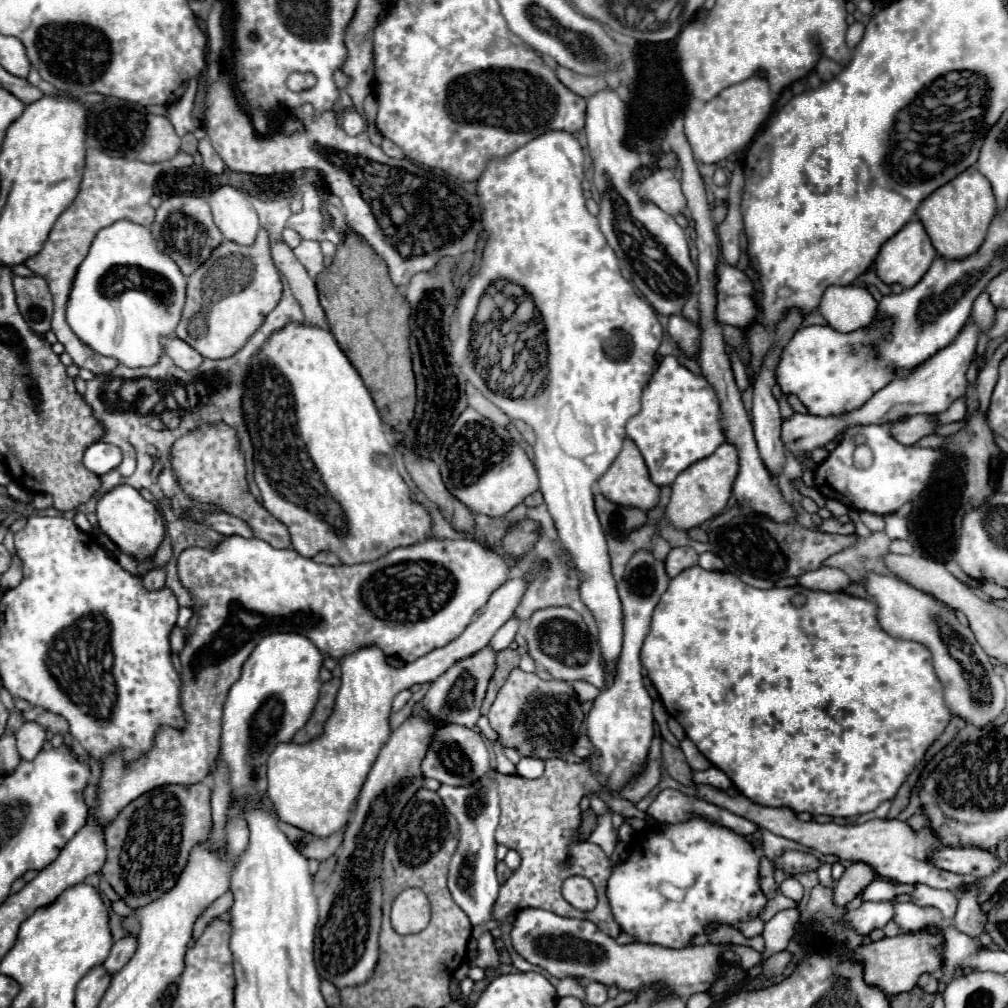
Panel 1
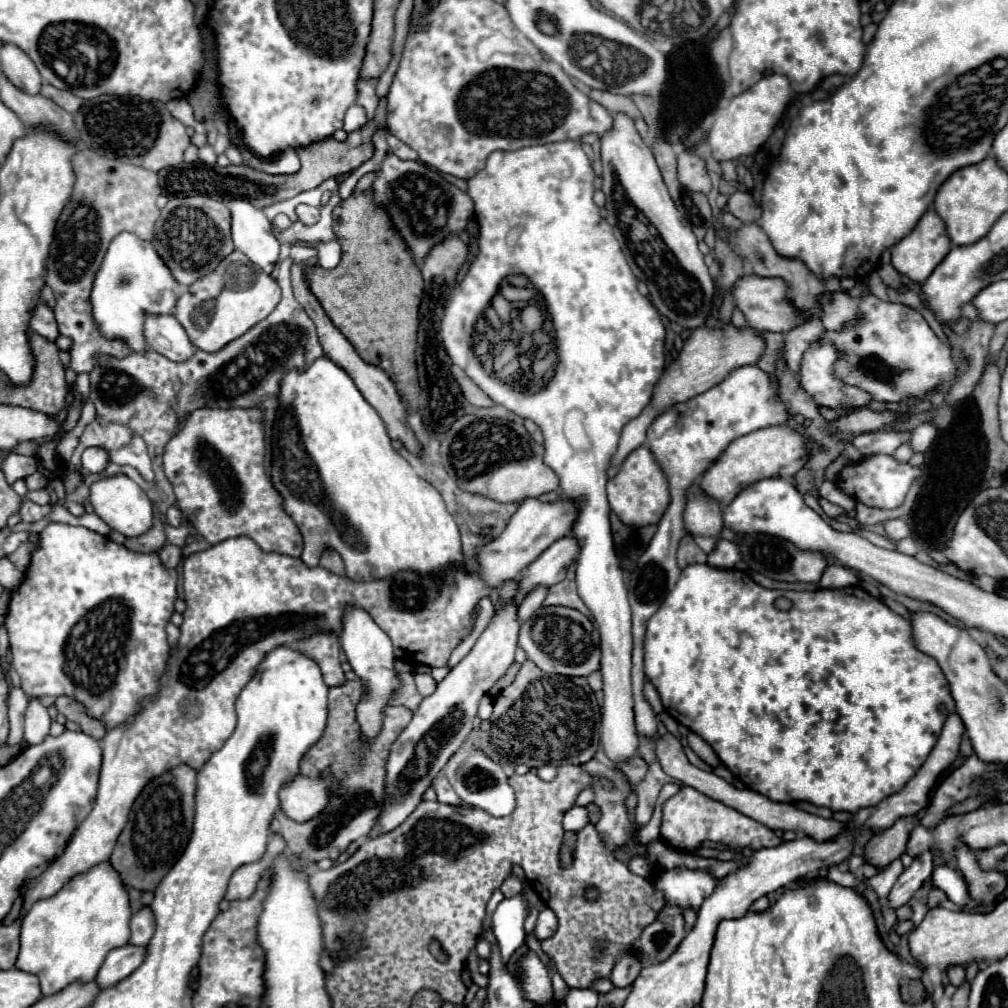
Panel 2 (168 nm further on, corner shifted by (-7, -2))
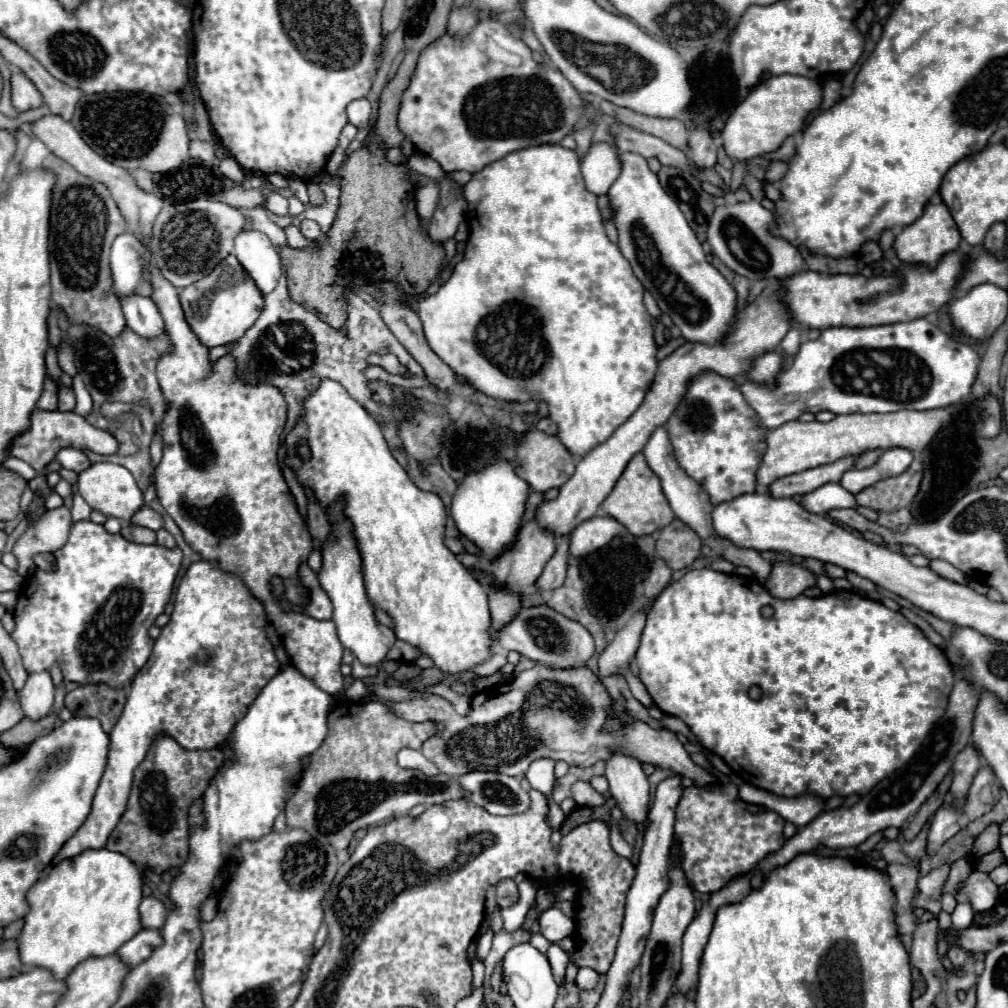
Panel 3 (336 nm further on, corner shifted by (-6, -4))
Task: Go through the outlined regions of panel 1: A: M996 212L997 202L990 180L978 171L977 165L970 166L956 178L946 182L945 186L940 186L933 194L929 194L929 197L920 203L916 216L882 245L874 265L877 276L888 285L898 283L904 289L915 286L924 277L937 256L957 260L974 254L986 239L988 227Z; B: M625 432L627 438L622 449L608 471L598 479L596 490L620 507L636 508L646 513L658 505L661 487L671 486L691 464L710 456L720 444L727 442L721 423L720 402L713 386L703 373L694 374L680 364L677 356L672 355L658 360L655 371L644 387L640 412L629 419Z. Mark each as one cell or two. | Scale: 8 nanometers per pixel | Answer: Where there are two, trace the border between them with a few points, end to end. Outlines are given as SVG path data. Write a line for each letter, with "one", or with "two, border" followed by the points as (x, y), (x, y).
A: two, border (916, 215), (923, 225), (937, 255)
B: two, border (627, 437), (635, 443), (641, 453), (649, 477), (660, 487)

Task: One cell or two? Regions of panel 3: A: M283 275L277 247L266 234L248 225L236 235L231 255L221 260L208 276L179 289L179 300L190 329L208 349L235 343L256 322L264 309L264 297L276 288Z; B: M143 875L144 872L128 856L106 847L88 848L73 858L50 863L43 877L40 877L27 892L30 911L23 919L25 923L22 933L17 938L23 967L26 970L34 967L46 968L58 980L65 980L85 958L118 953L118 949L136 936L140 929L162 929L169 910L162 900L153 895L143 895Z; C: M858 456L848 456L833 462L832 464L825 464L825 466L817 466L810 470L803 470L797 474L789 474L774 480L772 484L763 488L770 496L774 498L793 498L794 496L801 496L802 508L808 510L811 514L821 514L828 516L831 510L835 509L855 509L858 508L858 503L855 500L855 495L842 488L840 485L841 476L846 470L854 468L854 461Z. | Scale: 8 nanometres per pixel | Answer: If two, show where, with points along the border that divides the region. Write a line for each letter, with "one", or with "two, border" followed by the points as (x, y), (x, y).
A: two, border (232, 253), (255, 287), (264, 296)
B: two, border (144, 896), (138, 907), (142, 928)
C: two, border (838, 483), (824, 483), (800, 495)

